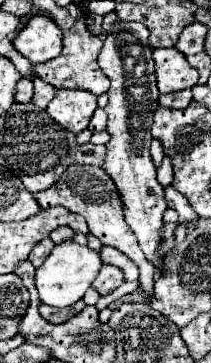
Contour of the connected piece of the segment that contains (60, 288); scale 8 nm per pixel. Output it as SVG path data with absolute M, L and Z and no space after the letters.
M77 242L57 244L53 248L53 252L47 256L45 264L39 266L37 274L35 274L35 286L37 286L41 302L47 306L55 306L55 308L65 308L65 306L75 304L77 300L83 298L85 290L93 284L101 266L103 266L103 262L101 262L99 254L93 252L91 248L81 246Z

